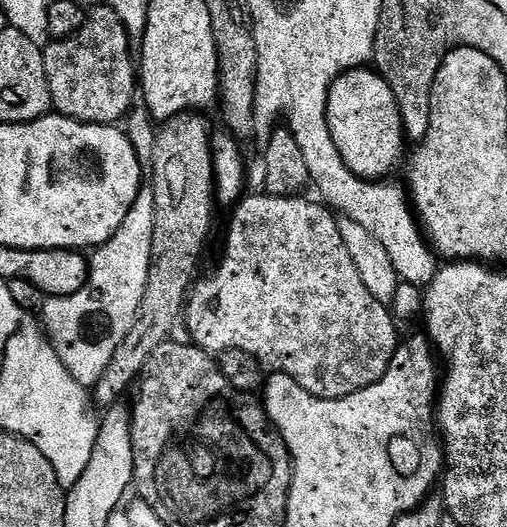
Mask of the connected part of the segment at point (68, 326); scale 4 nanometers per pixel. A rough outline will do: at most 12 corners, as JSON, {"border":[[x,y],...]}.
{"border":[[134,202],[85,284],[39,321],[65,372],[100,382],[146,287],[149,213]]}

